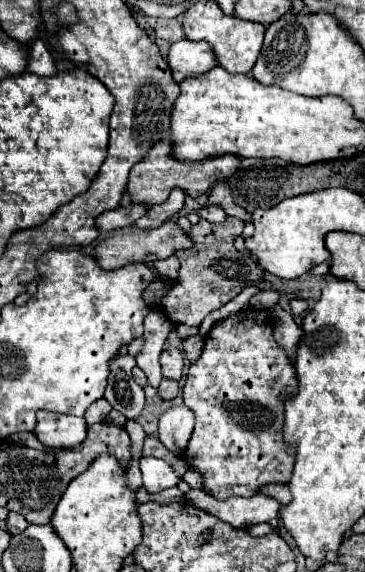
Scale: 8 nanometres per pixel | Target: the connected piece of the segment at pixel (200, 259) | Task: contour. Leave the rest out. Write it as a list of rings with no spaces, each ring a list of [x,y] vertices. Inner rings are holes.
[[[227,216],[227,220],[221,224],[211,224],[201,218],[199,224],[191,226],[187,236],[191,238],[193,246],[189,250],[177,250],[175,256],[181,262],[179,276],[171,290],[161,298],[161,308],[173,324],[201,326],[207,314],[233,300],[249,284],[259,284],[263,280],[263,270],[259,268],[257,260],[233,246],[233,240],[243,232],[243,226],[245,224],[233,216]]]

